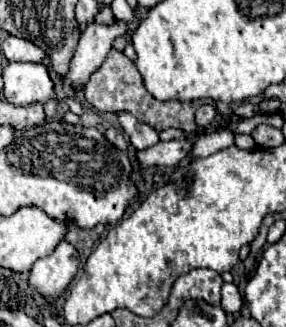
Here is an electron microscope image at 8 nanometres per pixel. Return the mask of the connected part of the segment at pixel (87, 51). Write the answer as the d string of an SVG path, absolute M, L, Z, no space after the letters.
M118 20L112 26L88 24L88 28L80 36L76 54L70 62L68 78L74 90L82 88L90 80L90 76L104 64L114 38L124 36L124 34L126 34L126 24Z

